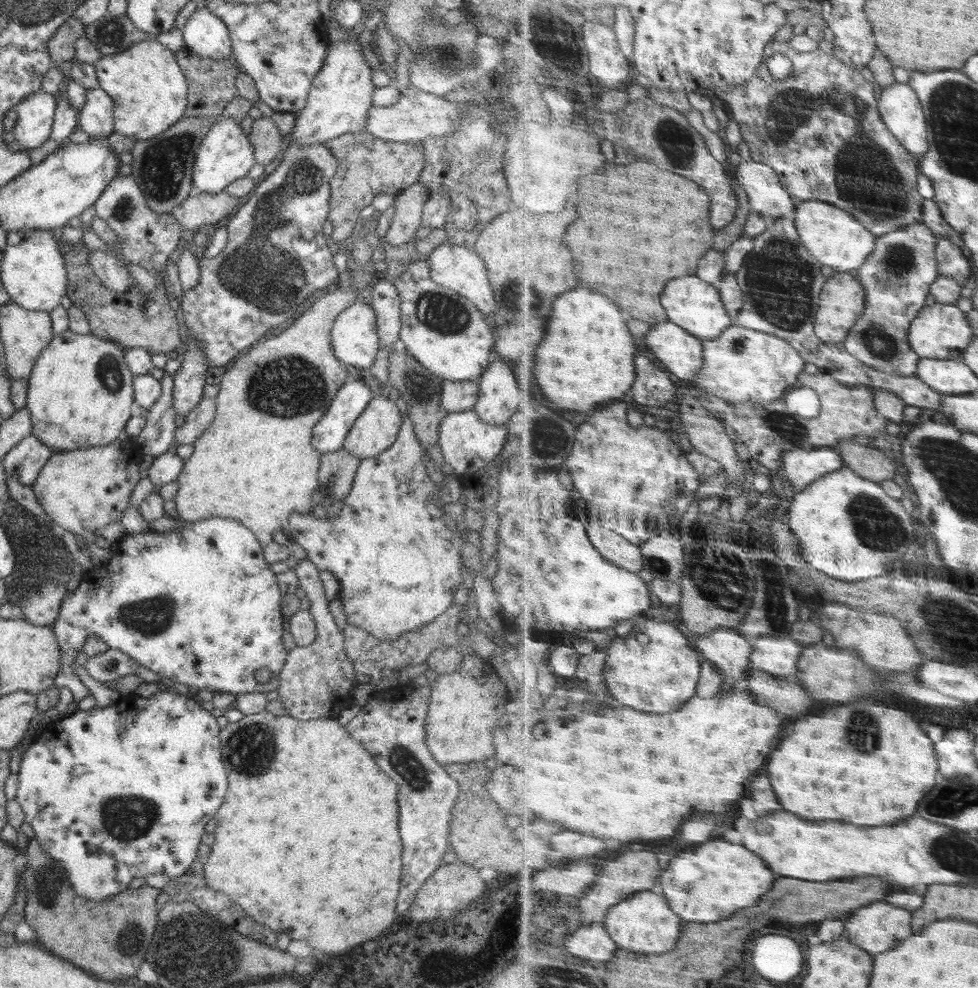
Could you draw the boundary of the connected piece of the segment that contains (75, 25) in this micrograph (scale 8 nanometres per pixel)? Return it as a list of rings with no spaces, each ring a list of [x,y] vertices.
[[[75,16],[68,17],[47,42],[47,50],[53,62],[75,59],[76,39],[84,36],[86,24],[82,24]]]

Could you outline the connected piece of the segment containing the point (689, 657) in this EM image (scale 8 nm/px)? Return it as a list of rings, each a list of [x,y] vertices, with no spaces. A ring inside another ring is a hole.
[[[638,622],[637,628],[625,638],[617,637],[607,650],[608,662],[603,678],[609,684],[609,692],[624,705],[644,712],[666,714],[684,707],[697,695],[702,662],[700,652],[692,646],[676,626],[666,622],[648,622],[644,626]],[[637,629],[649,636],[647,644],[638,638]]]

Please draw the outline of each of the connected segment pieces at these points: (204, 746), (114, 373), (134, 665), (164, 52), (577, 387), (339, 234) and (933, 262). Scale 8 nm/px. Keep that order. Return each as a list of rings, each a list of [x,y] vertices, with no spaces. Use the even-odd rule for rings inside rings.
[[[158,690],[149,697],[134,696],[132,705],[111,705],[88,710],[77,710],[63,719],[46,721],[43,733],[34,739],[32,749],[23,754],[18,777],[18,788],[15,800],[24,811],[25,822],[32,826],[35,839],[40,843],[42,850],[60,863],[65,870],[68,882],[78,896],[90,900],[107,900],[119,892],[129,888],[134,878],[147,877],[150,874],[166,874],[171,880],[179,877],[188,870],[196,858],[200,838],[205,832],[205,826],[213,820],[226,796],[228,779],[221,761],[221,741],[219,740],[220,726],[210,711],[202,709],[196,698],[186,698],[184,692],[172,693],[168,690]]]
[[[68,329],[58,335],[53,335],[53,339],[42,349],[37,361],[34,363],[32,372],[27,378],[28,390],[25,408],[29,410],[31,423],[33,424],[31,434],[38,437],[38,440],[41,440],[46,446],[52,447],[55,452],[72,451],[74,449],[94,446],[106,446],[114,442],[120,436],[120,433],[125,430],[128,419],[135,413],[134,389],[132,387],[134,374],[132,374],[132,371],[126,364],[124,351],[125,348],[121,345],[110,340],[104,340],[93,334],[78,334]]]
[[[109,648],[98,656],[90,657],[84,668],[98,682],[113,685],[123,676],[136,675],[138,666],[139,662],[128,657],[124,652]]]
[[[152,36],[152,38],[149,38],[148,40],[136,42],[132,44],[132,46],[129,46],[124,52],[119,52],[114,55],[101,56],[98,62],[93,62],[93,65],[95,66],[95,73],[99,82],[99,87],[102,88],[104,92],[107,92],[113,100],[113,132],[118,132],[118,134],[124,135],[125,137],[134,137],[136,141],[149,140],[150,138],[164,133],[168,128],[172,127],[176,124],[176,122],[179,122],[179,120],[183,117],[183,113],[187,105],[187,80],[180,68],[180,65],[175,59],[174,52],[170,51],[168,47],[157,41],[156,36]]]
[[[590,288],[568,292],[556,302],[548,326],[548,336],[538,350],[538,364],[534,368],[539,396],[545,400],[548,396],[560,408],[582,412],[596,410],[633,390],[638,380],[636,359],[642,352],[636,353],[636,338],[622,310],[608,296]]]
[[[350,132],[348,135],[338,136],[328,140],[325,146],[330,150],[330,155],[338,159],[338,170],[333,180],[330,180],[330,200],[327,218],[333,227],[329,238],[334,241],[343,241],[356,229],[355,222],[360,217],[360,212],[370,206],[374,197],[380,194],[398,195],[400,191],[410,188],[412,184],[419,183],[420,173],[424,168],[424,148],[422,142],[391,142],[374,137],[366,132]]]
[[[924,222],[914,224],[908,228],[890,232],[877,240],[877,251],[869,257],[864,266],[859,268],[858,278],[868,291],[868,304],[865,314],[857,322],[857,326],[850,331],[845,340],[846,348],[861,361],[878,370],[898,376],[912,376],[916,374],[923,359],[911,344],[909,337],[913,322],[928,304],[928,298],[933,290],[933,284],[941,278],[940,262],[937,257],[939,238],[936,232]]]

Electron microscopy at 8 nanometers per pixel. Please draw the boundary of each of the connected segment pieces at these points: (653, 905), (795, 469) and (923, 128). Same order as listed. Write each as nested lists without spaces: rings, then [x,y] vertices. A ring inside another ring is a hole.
[[[640,892],[617,904],[604,922],[612,938],[622,948],[632,948],[638,952],[654,952],[654,954],[670,952],[678,948],[678,940],[682,936],[682,926],[684,926],[684,920],[670,908],[668,898],[656,892]]]
[[[833,447],[796,449],[787,452],[784,458],[785,465],[779,473],[787,478],[796,494],[824,478],[830,471],[840,471],[846,467],[844,457]]]
[[[896,82],[884,89],[879,109],[890,131],[910,153],[922,157],[930,151],[929,121],[925,105],[910,82]]]

